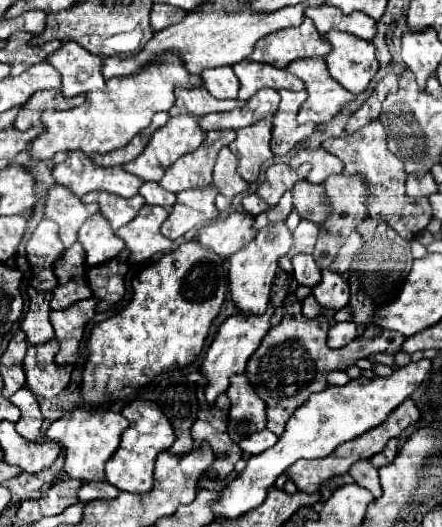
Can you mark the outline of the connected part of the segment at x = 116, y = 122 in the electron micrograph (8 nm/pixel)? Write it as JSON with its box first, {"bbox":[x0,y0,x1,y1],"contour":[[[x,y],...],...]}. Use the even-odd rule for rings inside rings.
{"bbox":[27,60,203,162],"contour":[[[159,60],[159,64],[151,64],[143,76],[125,76],[107,80],[105,90],[87,92],[85,102],[71,110],[45,110],[41,114],[43,132],[31,140],[27,152],[37,162],[57,160],[65,152],[83,152],[85,156],[105,154],[115,148],[127,144],[139,130],[151,124],[151,118],[159,110],[169,110],[175,102],[173,88],[177,86],[203,86],[199,76],[187,76],[183,72],[183,64],[179,60]]]}

